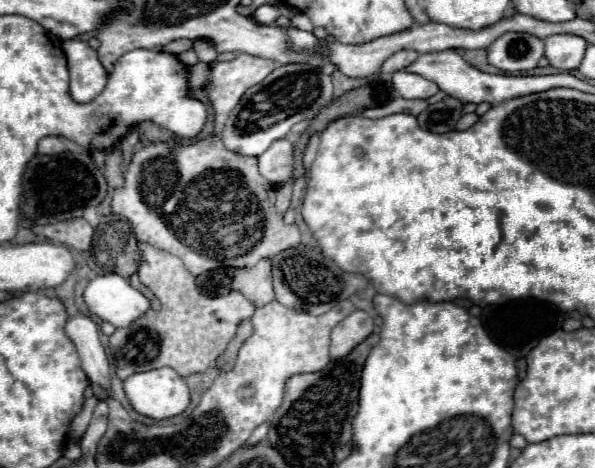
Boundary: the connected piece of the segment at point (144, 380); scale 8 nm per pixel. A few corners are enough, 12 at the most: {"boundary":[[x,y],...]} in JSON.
{"boundary":[[172,368],[132,374],[124,392],[138,414],[176,416],[190,404]]}

